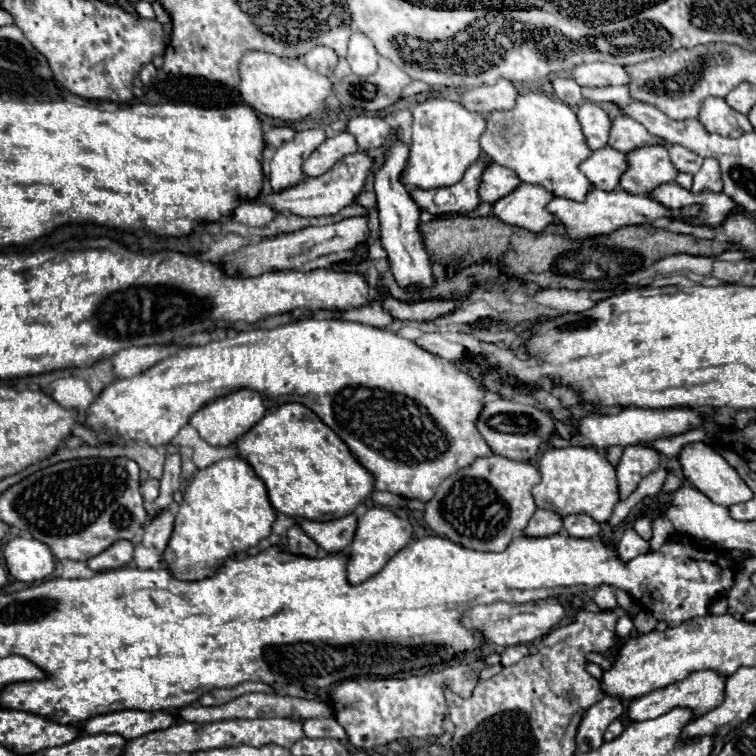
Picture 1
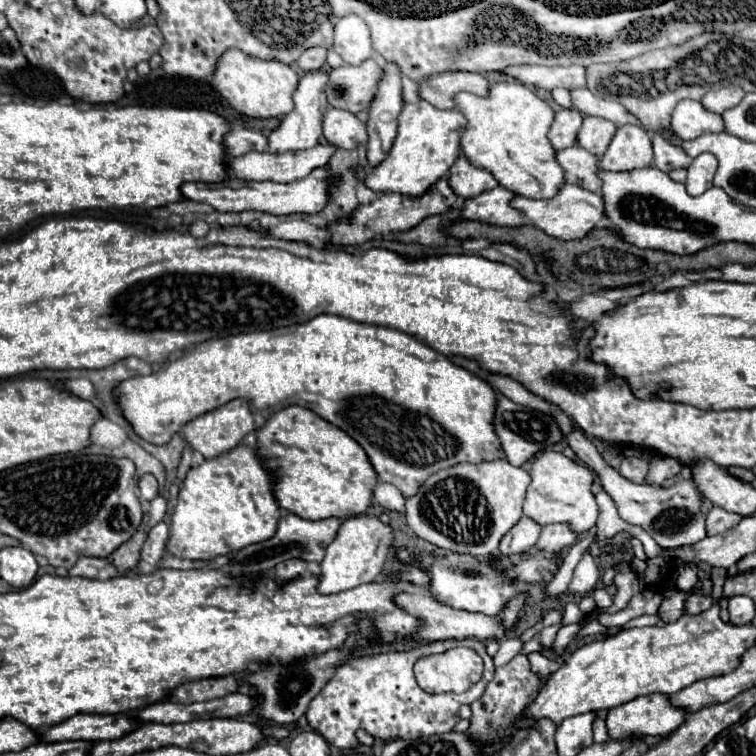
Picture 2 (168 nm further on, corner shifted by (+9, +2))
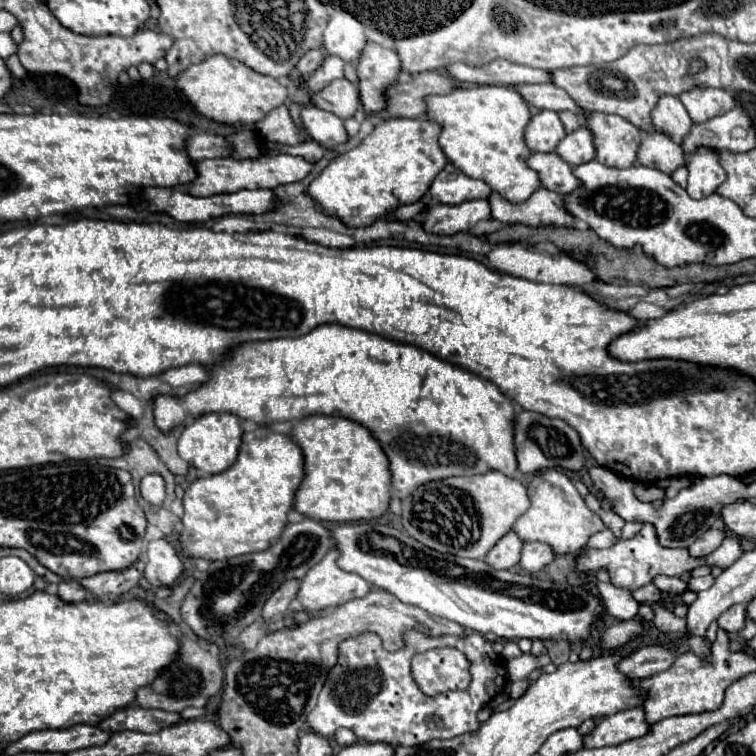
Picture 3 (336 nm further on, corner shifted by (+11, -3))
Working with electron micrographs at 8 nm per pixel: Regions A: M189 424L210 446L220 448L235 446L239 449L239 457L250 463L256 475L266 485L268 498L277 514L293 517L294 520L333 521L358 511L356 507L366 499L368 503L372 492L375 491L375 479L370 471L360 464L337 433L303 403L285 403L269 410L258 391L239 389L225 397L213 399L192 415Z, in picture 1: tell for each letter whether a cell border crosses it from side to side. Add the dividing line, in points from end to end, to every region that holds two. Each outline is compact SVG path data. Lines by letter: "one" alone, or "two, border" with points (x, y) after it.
A: two, border (269, 410), (240, 436), (233, 445)

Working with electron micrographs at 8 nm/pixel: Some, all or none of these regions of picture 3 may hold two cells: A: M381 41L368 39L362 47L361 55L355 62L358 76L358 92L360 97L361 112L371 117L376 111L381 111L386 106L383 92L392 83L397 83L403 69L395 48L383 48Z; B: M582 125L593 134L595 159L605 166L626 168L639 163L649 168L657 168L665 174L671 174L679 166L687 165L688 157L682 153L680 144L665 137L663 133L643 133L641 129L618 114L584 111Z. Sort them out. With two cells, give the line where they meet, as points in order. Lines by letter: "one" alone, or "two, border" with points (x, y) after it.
A: one
B: two, border (643, 133), (636, 147), (637, 162)

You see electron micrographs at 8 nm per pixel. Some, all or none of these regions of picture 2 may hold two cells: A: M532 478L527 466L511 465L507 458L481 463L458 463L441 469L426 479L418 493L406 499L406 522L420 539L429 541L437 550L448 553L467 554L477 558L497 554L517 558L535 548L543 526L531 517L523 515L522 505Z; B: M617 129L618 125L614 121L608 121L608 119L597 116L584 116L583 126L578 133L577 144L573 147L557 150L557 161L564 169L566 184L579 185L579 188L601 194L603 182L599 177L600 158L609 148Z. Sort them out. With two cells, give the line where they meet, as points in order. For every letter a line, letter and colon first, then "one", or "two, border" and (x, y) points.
A: two, border (523, 515), (500, 539), (497, 547), (499, 552)
B: two, border (576, 144), (586, 148), (599, 158)

